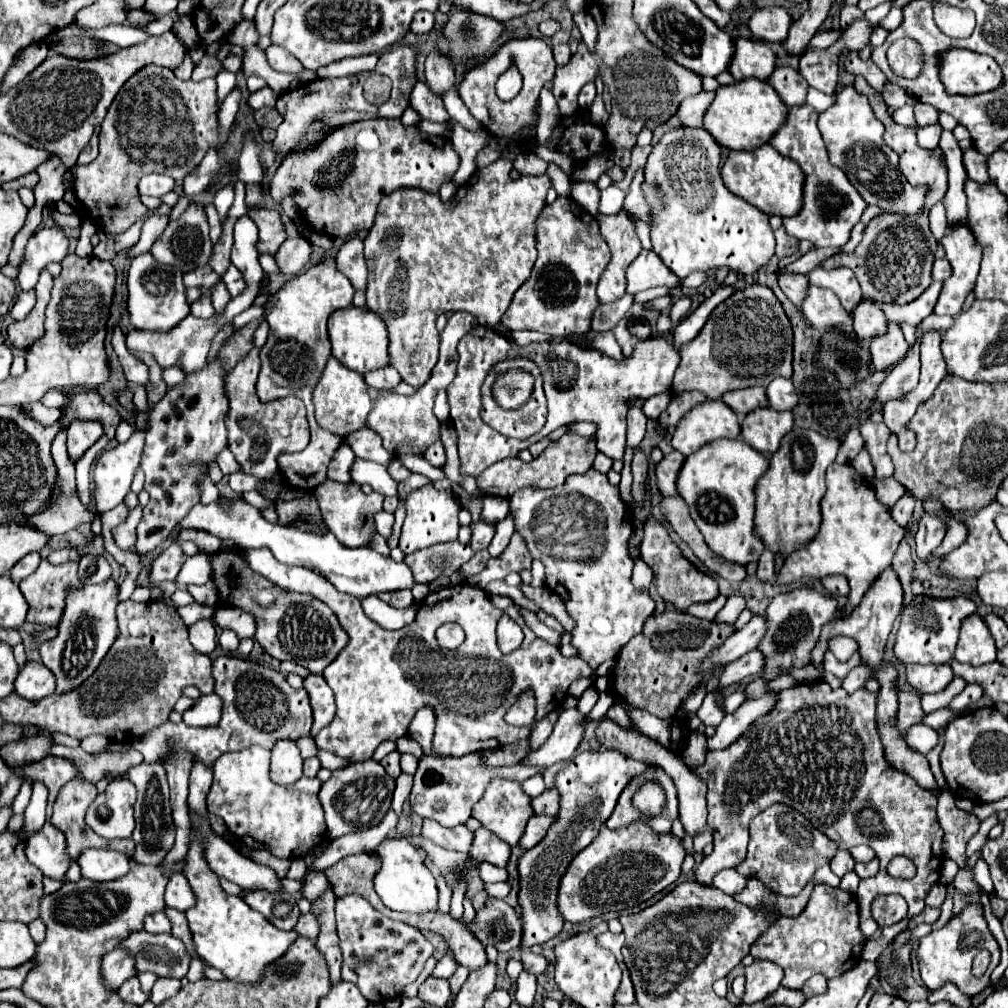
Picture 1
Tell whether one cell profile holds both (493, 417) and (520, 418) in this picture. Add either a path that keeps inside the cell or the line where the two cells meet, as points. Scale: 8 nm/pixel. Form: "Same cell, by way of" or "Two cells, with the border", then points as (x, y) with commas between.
Same cell, by way of (505, 413)

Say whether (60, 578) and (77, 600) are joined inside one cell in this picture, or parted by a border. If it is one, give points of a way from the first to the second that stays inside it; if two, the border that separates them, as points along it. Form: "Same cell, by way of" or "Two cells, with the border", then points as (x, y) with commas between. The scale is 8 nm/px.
Two cells, with the border (57, 628), (59, 626), (59, 621), (62, 621), (63, 609), (66, 609), (67, 593), (69, 593), (71, 589), (82, 589), (85, 585)

